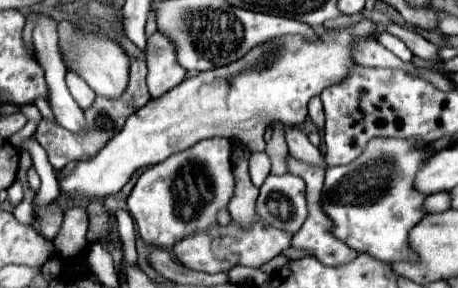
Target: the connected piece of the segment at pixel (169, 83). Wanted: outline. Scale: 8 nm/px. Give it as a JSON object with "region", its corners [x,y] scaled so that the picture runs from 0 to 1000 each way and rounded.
{"region":[[[341,108],[319,149],[319,219],[323,219],[323,316],[332,337],[349,337],[402,281],[406,240],[393,233],[384,205],[380,149]]]}

